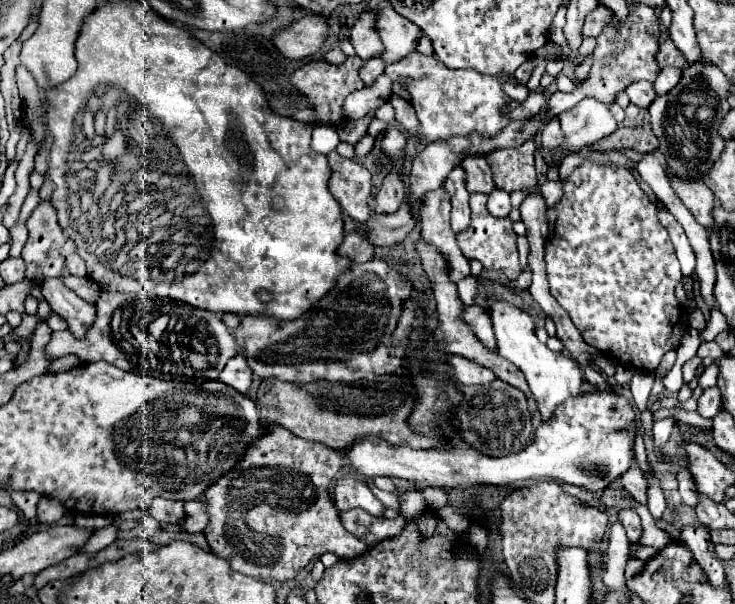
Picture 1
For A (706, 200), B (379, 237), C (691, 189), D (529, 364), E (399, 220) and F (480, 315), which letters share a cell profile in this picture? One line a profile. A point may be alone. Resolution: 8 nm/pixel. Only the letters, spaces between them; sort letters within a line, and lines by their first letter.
A C
B E
D
F

